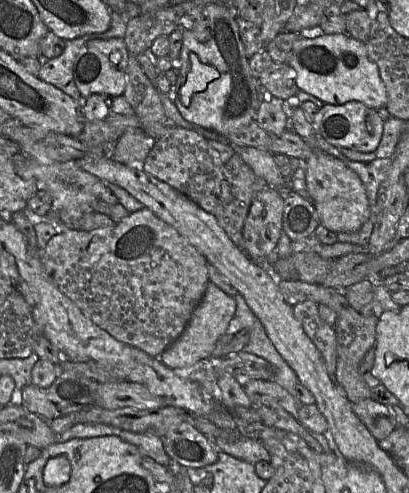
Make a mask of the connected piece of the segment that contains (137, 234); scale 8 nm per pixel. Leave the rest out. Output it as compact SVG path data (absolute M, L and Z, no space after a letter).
M146 207L130 212L126 218L113 226L100 227L93 230L77 230L64 227L59 229L58 233L49 240L45 249L41 251L41 260L47 274L53 279L59 290L71 299L94 324L105 330L116 340L142 350L151 357L156 358L159 358L160 354L183 333L193 311L202 300L210 281L206 258L174 227L164 222Z

